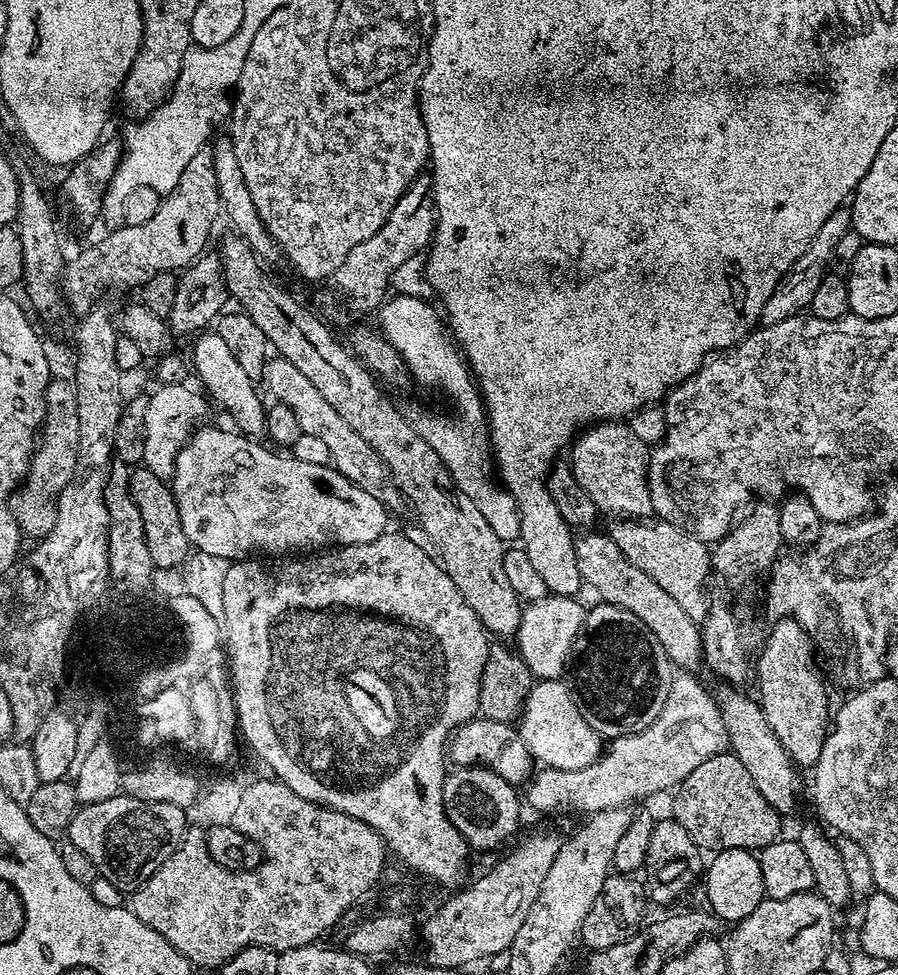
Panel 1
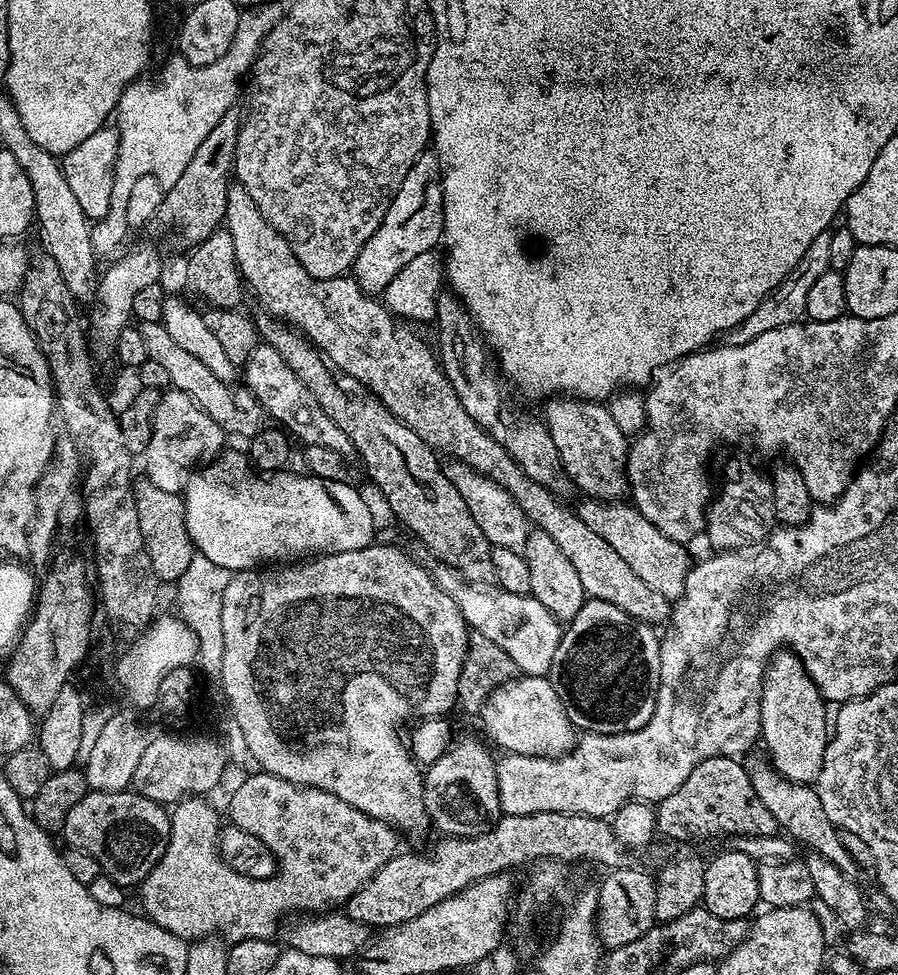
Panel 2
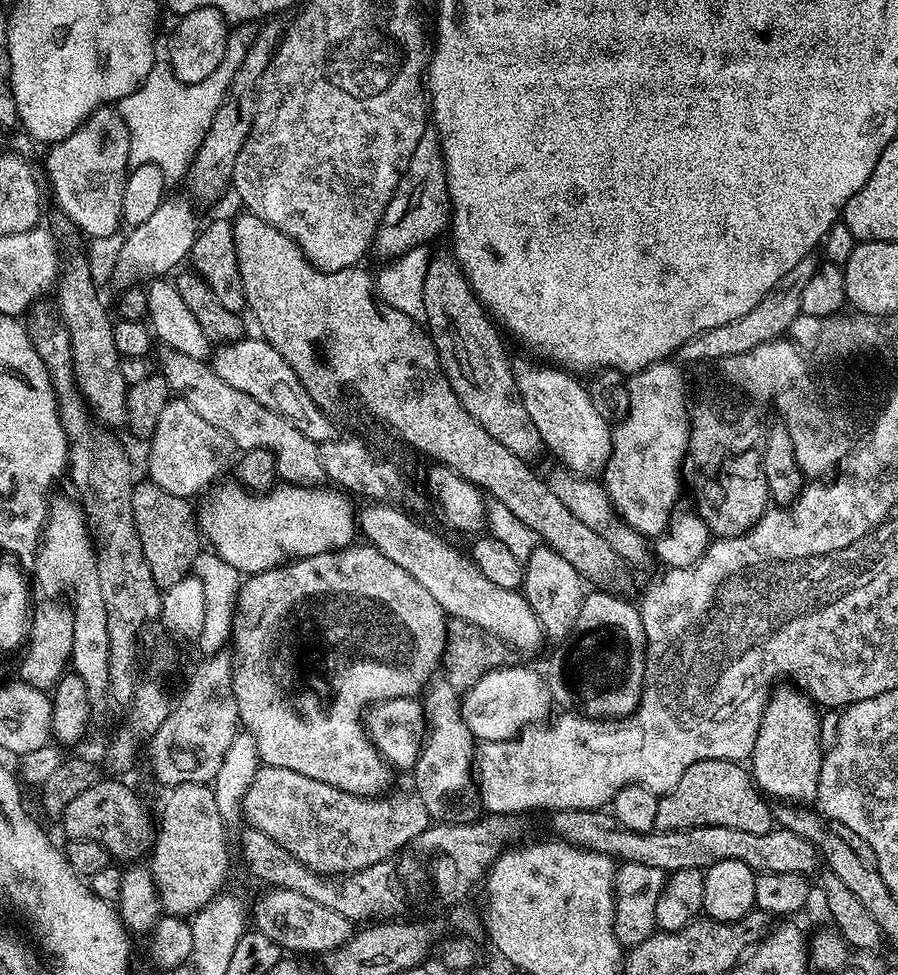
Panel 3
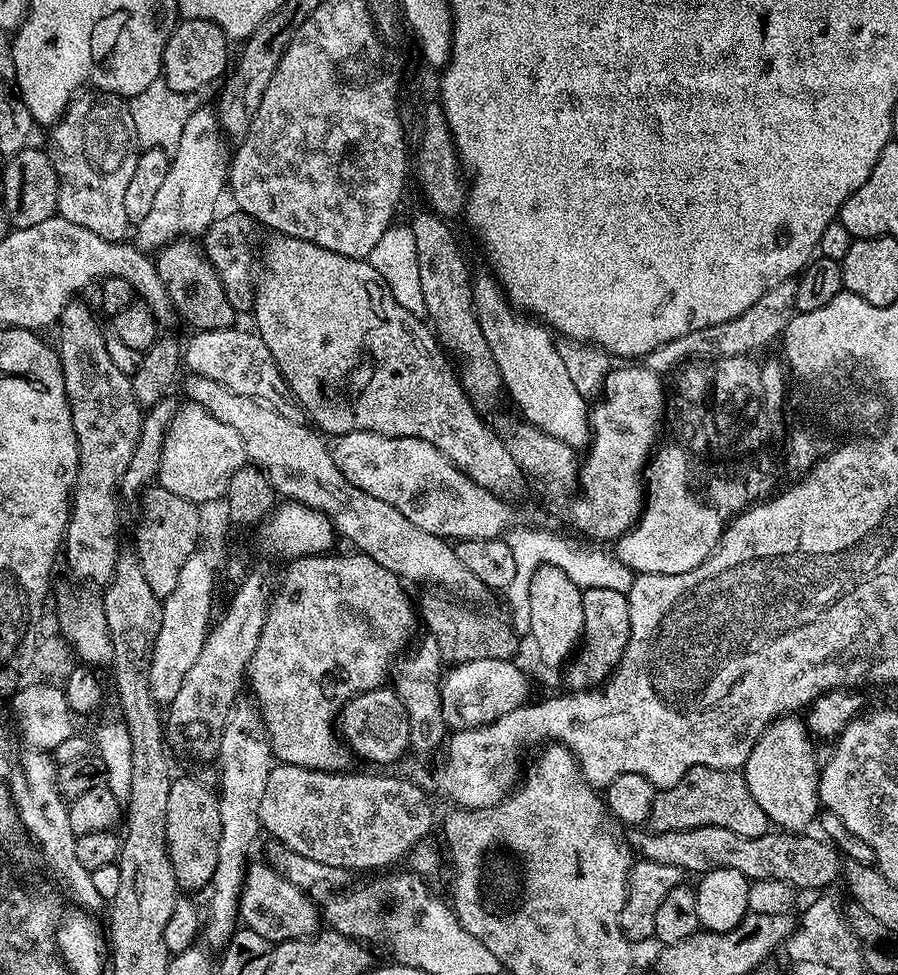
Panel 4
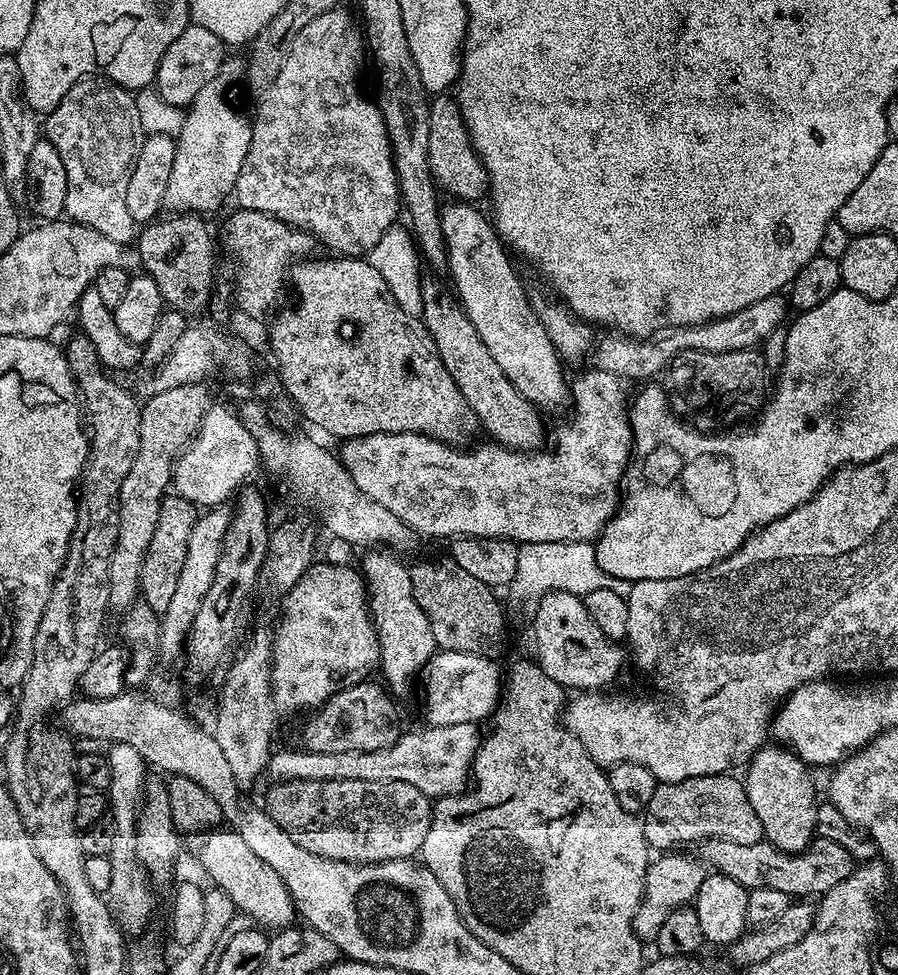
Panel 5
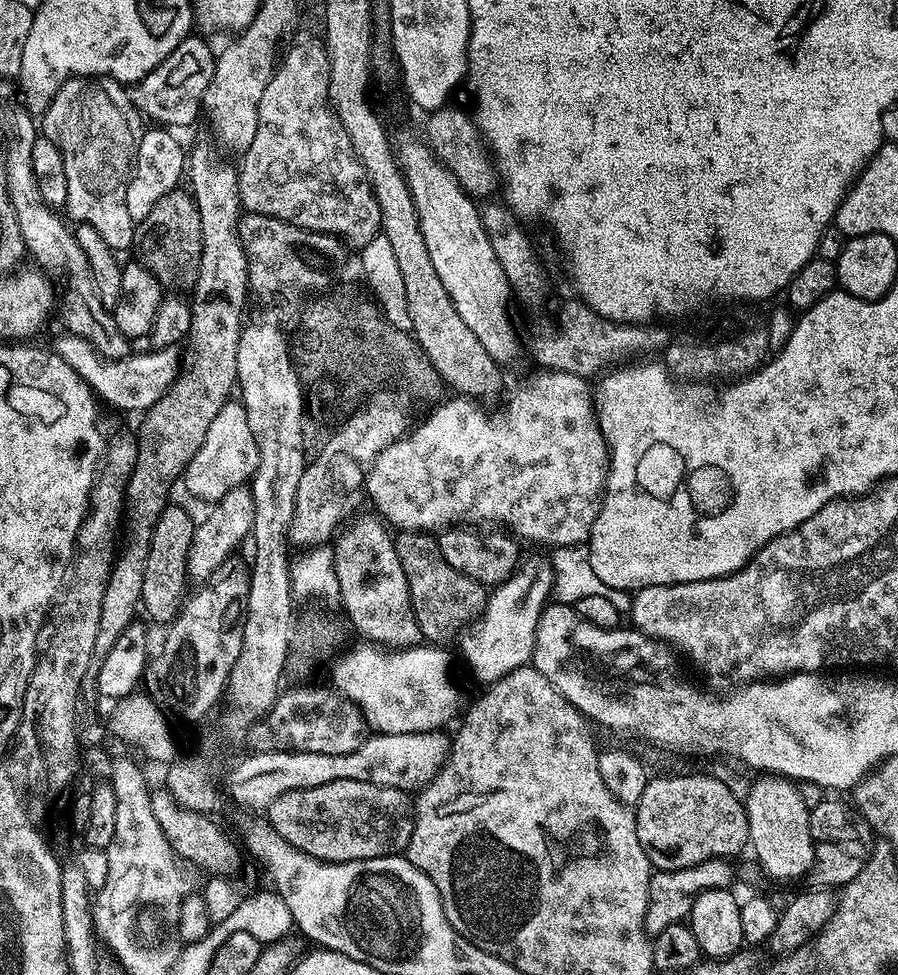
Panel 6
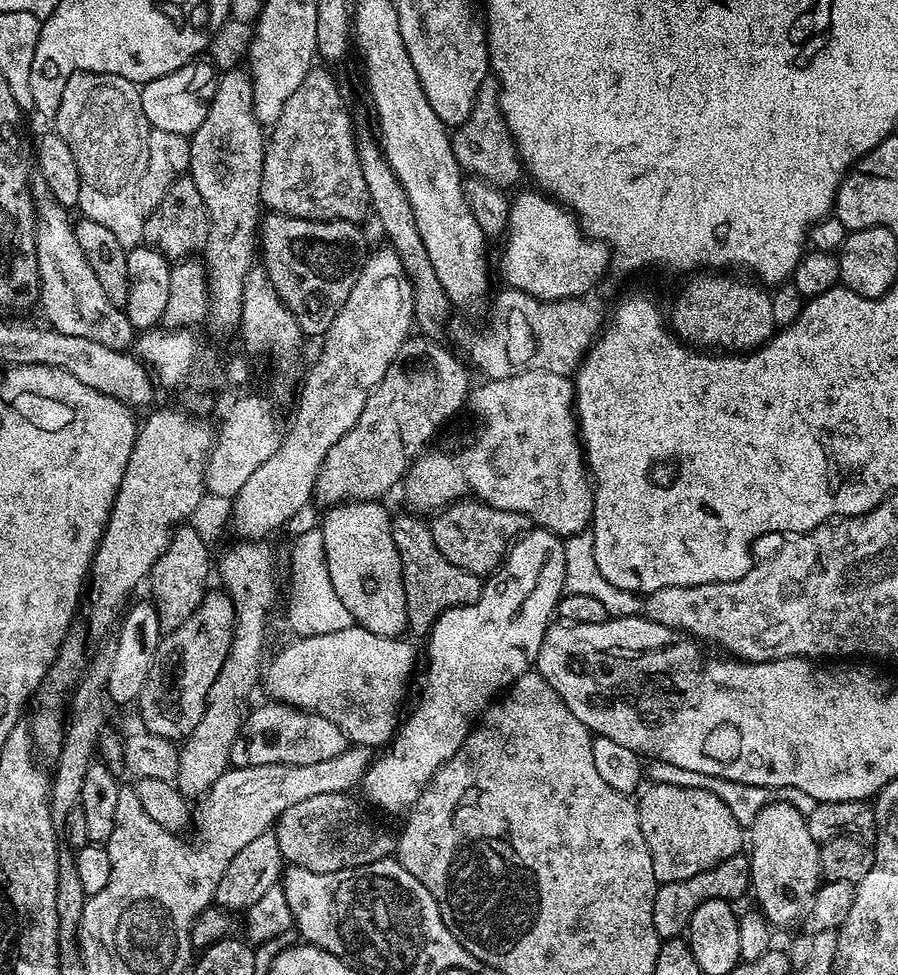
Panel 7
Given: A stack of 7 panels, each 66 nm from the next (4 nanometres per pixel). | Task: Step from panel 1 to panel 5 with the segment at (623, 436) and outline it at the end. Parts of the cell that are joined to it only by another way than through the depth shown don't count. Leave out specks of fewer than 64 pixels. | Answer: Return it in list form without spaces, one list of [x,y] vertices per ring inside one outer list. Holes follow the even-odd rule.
[[[448,202],[440,209],[442,238],[448,255],[446,272],[452,275],[455,299],[466,318],[470,318],[474,330],[478,330],[478,338],[482,338],[494,362],[498,362],[502,374],[510,378],[522,398],[540,410],[560,408],[563,404],[565,407],[570,400],[570,380],[564,377],[565,365],[531,309],[526,284],[520,281],[512,265],[513,257],[504,254],[506,250],[496,235],[493,221],[489,217],[487,220],[476,208],[479,207],[472,202]]]

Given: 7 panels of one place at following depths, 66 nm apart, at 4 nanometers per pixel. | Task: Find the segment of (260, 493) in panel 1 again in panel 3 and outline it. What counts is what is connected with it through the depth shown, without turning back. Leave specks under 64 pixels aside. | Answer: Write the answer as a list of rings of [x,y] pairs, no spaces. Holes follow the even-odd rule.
[[[228,479],[217,483],[211,489],[210,495],[207,497],[207,499],[209,498],[208,508],[201,507],[199,509],[198,523],[207,543],[208,540],[212,543],[211,551],[241,574],[265,572],[271,568],[278,568],[281,564],[301,560],[307,556],[339,552],[340,549],[349,547],[355,541],[352,539],[357,539],[357,509],[355,507],[352,509],[352,504],[348,501],[351,499],[335,487],[303,488],[297,484],[281,483],[279,486],[274,486],[269,492],[257,494],[248,491],[235,479]]]

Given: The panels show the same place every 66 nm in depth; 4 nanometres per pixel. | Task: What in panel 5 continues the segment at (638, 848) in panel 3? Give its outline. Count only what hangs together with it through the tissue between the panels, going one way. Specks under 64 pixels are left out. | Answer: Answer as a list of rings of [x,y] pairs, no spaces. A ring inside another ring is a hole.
[[[816,838],[803,852],[779,852],[770,843],[761,842],[741,846],[738,842],[725,840],[701,840],[698,845],[698,859],[713,873],[734,878],[746,889],[769,887],[780,890],[791,898],[819,898],[825,896],[838,882],[850,878],[854,861],[852,855],[838,842],[826,842]]]

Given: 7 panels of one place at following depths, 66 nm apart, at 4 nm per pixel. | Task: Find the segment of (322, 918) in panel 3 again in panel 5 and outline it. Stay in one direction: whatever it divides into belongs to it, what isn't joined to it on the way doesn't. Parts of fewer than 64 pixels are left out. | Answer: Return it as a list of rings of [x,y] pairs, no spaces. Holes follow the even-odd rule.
[[[220,831],[197,832],[189,835],[186,840],[187,851],[189,848],[196,855],[197,862],[212,879],[211,883],[221,888],[234,902],[237,913],[244,913],[253,925],[266,930],[293,927],[298,916],[296,903],[292,900],[290,890],[286,890],[282,878],[278,878],[278,874],[274,874],[274,870],[270,870],[270,866],[266,866],[262,858],[257,858],[248,849],[246,842],[242,842],[242,838],[236,832]]]

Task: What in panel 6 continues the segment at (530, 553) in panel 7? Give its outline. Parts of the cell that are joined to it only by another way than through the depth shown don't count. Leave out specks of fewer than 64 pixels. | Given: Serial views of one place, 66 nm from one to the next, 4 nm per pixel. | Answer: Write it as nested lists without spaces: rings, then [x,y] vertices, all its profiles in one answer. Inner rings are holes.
[[[525,555],[518,570],[513,572],[506,582],[502,582],[499,586],[491,589],[488,605],[484,607],[484,611],[480,613],[472,626],[474,627],[472,633],[460,642],[460,652],[464,655],[469,670],[481,680],[481,685],[493,684],[495,680],[500,680],[506,674],[510,674],[510,670],[523,668],[531,661],[536,631],[538,630],[538,618],[542,614],[544,605],[549,603],[553,583],[551,559],[547,555]]]

